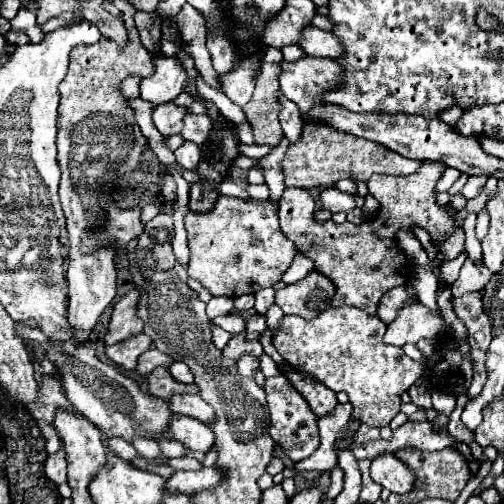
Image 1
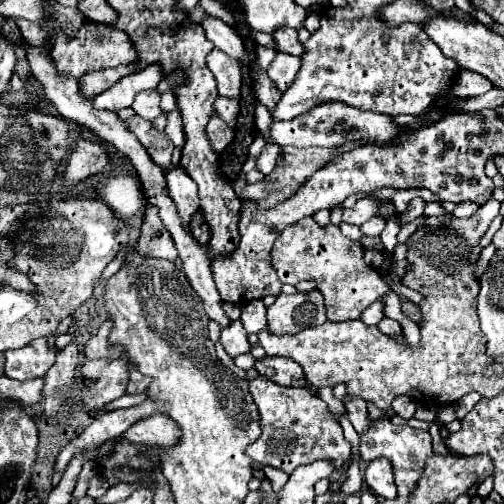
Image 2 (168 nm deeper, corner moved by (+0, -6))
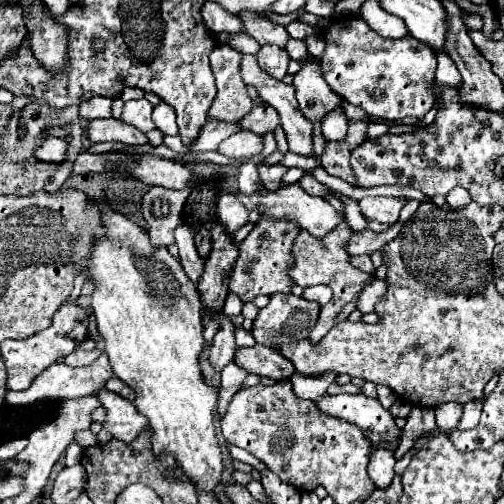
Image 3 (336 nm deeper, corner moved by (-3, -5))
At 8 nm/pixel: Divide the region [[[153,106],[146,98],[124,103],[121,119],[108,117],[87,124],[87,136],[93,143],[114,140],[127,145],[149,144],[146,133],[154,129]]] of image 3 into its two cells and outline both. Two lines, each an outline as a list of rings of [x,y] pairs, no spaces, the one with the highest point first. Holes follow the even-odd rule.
[[[144,97],[140,100],[130,100],[124,103],[121,121],[135,126],[141,132],[148,133],[155,127],[154,121],[152,121],[154,108],[155,106]]]
[[[113,117],[89,121],[87,130],[87,136],[93,143],[114,140],[127,145],[149,144],[146,133],[137,130],[135,126],[128,125],[121,119]]]

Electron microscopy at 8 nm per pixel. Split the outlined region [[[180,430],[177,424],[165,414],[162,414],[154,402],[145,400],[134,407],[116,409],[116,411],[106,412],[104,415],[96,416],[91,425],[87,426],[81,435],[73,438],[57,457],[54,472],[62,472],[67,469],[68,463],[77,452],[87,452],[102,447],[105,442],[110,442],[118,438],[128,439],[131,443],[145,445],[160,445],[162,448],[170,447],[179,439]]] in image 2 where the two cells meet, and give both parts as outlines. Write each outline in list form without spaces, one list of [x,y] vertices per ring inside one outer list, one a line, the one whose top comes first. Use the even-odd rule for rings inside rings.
[[[145,400],[134,407],[116,409],[106,412],[104,415],[96,416],[91,425],[87,426],[81,435],[73,438],[57,457],[54,472],[62,472],[67,469],[68,463],[77,452],[87,452],[102,447],[105,442],[122,438],[123,433],[149,414],[161,413],[154,402]]]
[[[155,413],[134,422],[134,425],[123,433],[122,438],[128,439],[131,443],[160,445],[166,448],[174,445],[179,436],[180,430],[172,419],[165,414]]]

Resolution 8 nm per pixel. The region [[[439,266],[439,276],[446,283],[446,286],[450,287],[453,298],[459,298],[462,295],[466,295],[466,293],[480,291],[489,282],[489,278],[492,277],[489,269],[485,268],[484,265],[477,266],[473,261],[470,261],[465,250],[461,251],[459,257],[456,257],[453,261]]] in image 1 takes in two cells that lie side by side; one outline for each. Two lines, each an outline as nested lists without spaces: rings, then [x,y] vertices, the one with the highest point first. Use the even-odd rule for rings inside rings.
[[[461,251],[459,257],[456,257],[449,263],[440,264],[440,278],[446,283],[447,287],[450,287],[458,278],[460,269],[463,263],[467,260],[467,251]]]
[[[469,258],[463,263],[459,273],[459,278],[450,285],[453,298],[459,298],[466,293],[477,292],[484,288],[492,274],[489,269],[477,266]]]

